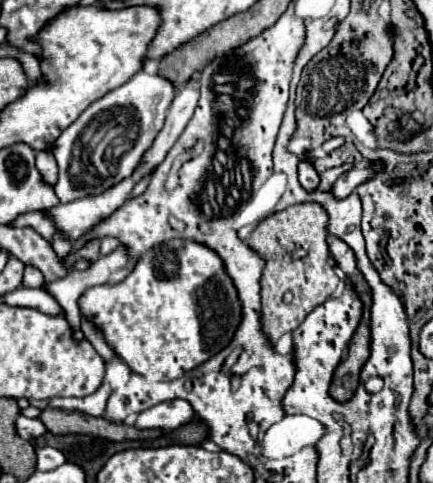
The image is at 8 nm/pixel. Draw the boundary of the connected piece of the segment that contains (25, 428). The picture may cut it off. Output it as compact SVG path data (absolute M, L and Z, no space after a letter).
M24 415L18 417L16 427L18 427L18 435L22 439L36 439L46 433L46 427L44 427L44 423L40 423L40 419L30 419Z

